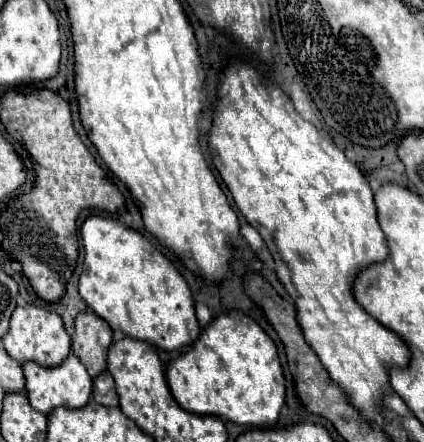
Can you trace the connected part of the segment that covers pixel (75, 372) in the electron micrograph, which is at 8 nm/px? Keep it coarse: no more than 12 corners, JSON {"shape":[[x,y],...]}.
{"shape":[[78,357],[58,367],[24,363],[34,409],[80,409],[92,377]]}

